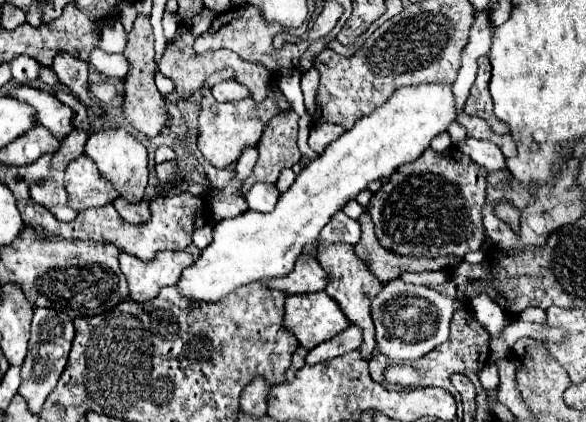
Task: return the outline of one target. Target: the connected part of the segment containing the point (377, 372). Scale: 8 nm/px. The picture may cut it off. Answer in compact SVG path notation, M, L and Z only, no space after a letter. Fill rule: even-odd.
M377 353L375 357L371 357L371 359L369 359L369 371L371 371L371 377L374 381L377 381L379 385L383 385L385 389L398 390L401 386L391 385L391 383L387 383L387 381L385 381L385 377L383 377L383 369L385 369L387 365L391 365L391 363L389 363L389 359L387 359L385 355Z

